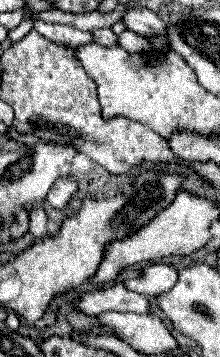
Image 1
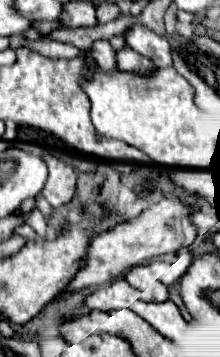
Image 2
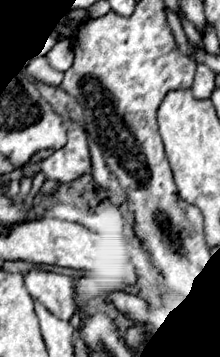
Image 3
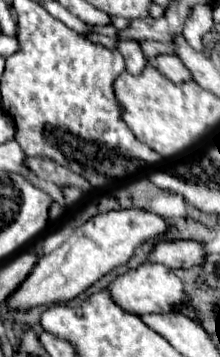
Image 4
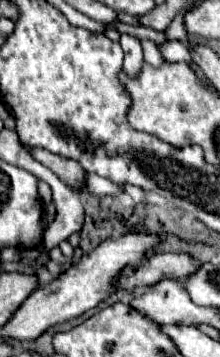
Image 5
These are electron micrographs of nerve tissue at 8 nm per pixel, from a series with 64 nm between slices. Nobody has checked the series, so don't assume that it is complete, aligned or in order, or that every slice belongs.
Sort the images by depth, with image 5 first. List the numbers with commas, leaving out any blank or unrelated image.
5, 4, 3, 2, 1

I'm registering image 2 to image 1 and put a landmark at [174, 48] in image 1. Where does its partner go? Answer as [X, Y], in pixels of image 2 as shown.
[165, 66]

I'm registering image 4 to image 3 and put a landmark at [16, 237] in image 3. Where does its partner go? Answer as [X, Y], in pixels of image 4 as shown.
[64, 264]

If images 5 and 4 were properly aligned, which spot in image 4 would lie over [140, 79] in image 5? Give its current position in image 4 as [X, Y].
[147, 92]

